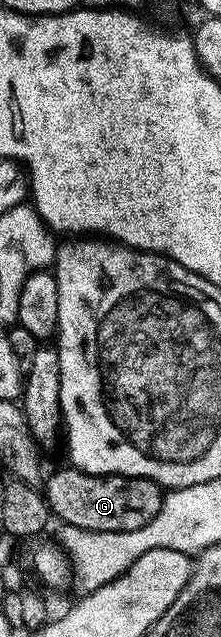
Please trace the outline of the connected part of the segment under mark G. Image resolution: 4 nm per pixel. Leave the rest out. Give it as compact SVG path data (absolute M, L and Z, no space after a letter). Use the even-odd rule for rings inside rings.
M74 466L66 467L57 469L52 476L50 473L45 480L46 502L55 520L81 530L128 532L141 530L145 522L153 522L153 518L157 518L165 492L149 478L94 476Z

